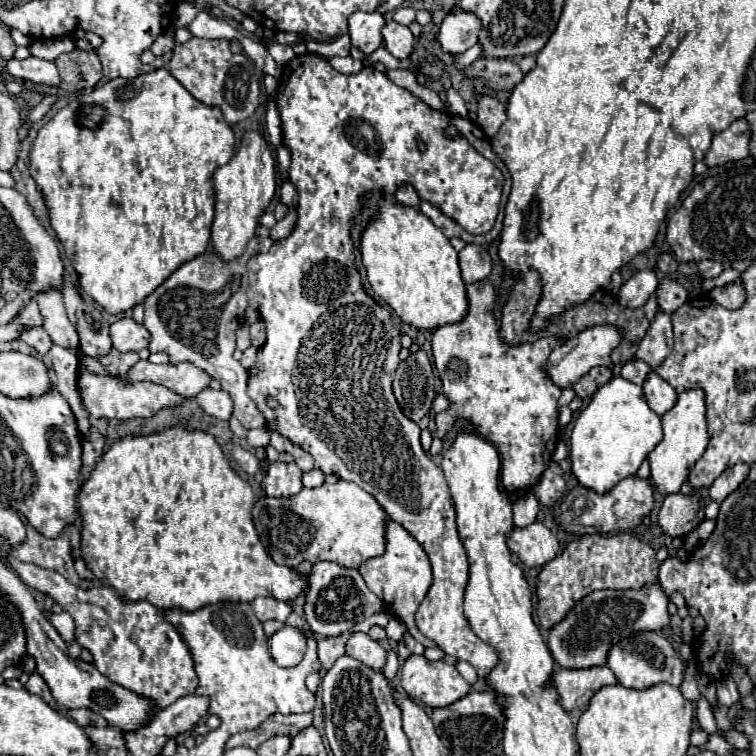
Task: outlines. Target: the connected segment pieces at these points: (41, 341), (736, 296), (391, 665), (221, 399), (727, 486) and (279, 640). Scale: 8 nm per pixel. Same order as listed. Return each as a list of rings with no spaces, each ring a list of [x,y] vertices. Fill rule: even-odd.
[[[42,327],[36,329],[26,329],[22,335],[22,341],[26,341],[30,347],[34,347],[40,355],[46,355],[52,349],[52,341],[48,337],[48,333]]]
[[[728,283],[710,291],[710,297],[726,309],[740,309],[746,303],[746,289],[740,283]]]
[[[388,651],[388,661],[386,661],[386,665],[384,665],[384,677],[386,677],[388,681],[394,681],[396,673],[398,673],[398,667],[400,667],[398,655],[396,655],[394,651]]]
[[[202,389],[202,393],[198,393],[194,397],[198,401],[198,405],[202,405],[202,411],[216,417],[216,419],[230,419],[232,415],[232,399],[226,391],[216,391],[216,389]]]
[[[738,463],[738,465],[726,469],[726,471],[712,483],[712,487],[710,487],[710,499],[720,505],[720,503],[722,503],[732,491],[736,491],[736,487],[746,479],[748,469],[750,469],[750,467],[748,467],[746,463]]]
[[[284,625],[268,639],[268,647],[280,667],[294,667],[306,653],[306,635],[300,629]]]

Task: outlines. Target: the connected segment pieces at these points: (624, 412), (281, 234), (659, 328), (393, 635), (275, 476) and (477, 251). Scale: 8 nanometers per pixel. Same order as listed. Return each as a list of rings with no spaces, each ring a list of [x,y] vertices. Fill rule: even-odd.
[[[612,377],[592,395],[586,409],[574,421],[570,433],[572,473],[580,485],[606,493],[622,479],[632,477],[658,441],[662,441],[660,417],[648,407],[642,387],[624,377]]]
[[[290,209],[290,211],[286,213],[286,217],[284,217],[282,221],[278,221],[278,223],[270,229],[270,237],[272,237],[272,241],[278,241],[278,239],[288,237],[288,235],[292,233],[292,229],[294,229],[294,223],[296,223],[296,211]]]
[[[658,311],[658,315],[650,323],[644,339],[640,341],[636,357],[642,359],[644,363],[648,363],[650,367],[658,367],[668,357],[670,351],[672,351],[670,315]]]
[[[392,619],[392,621],[386,625],[386,635],[388,635],[388,639],[400,641],[400,639],[402,639],[402,633],[406,633],[406,625],[402,625],[402,621]]]
[[[272,463],[262,479],[268,497],[292,497],[302,491],[302,471],[296,463]]]
[[[468,243],[458,253],[458,261],[460,261],[460,271],[462,271],[464,283],[478,283],[490,275],[492,259],[490,259],[488,251],[480,245]]]

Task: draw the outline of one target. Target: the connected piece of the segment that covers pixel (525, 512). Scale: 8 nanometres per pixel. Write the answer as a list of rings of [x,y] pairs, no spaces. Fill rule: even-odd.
[[[532,493],[520,497],[514,503],[514,525],[516,527],[526,527],[526,525],[534,523],[536,515],[538,515],[538,509],[540,509],[538,499]]]

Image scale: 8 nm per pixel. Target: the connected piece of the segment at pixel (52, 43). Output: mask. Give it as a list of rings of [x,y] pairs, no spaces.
[[[64,37],[64,39],[48,39],[48,41],[34,41],[30,45],[30,53],[38,59],[46,59],[46,61],[56,61],[58,55],[72,51],[74,49],[74,39],[72,37]]]

